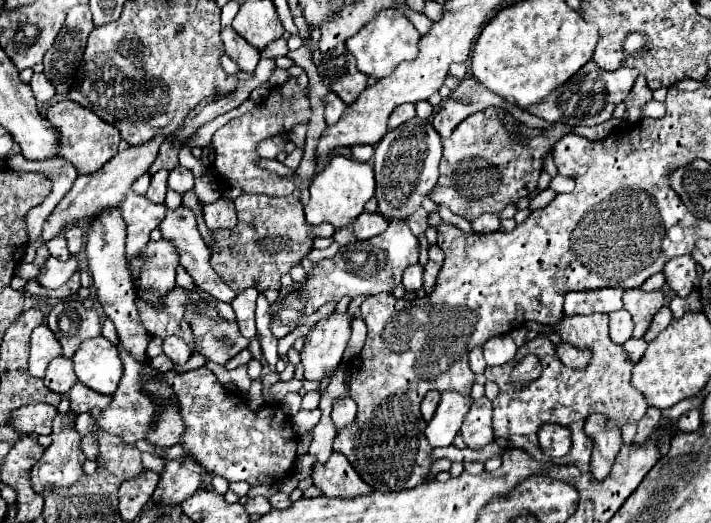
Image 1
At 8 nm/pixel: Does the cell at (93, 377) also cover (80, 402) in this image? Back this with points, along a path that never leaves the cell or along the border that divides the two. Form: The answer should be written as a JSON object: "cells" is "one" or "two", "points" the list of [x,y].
{"cells":"two","points":[[78,381],[91,388],[91,390],[95,390],[95,392],[108,394],[112,397]]}

